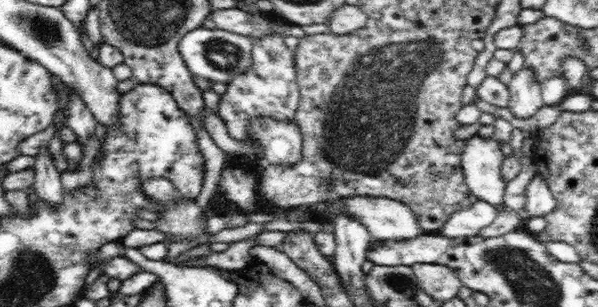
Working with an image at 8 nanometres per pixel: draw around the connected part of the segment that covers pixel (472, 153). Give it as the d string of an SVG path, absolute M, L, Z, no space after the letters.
M478 135L468 139L462 152L462 170L468 189L496 208L504 203L507 184L502 181L501 167L505 162L501 145Z

